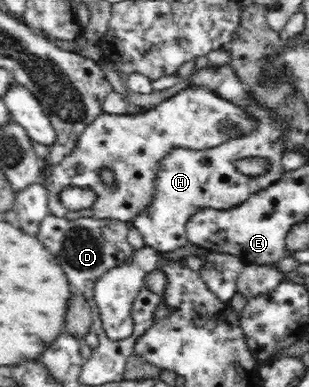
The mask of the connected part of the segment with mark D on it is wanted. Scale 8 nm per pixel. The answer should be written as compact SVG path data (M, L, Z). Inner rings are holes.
M50 214L41 221L39 241L57 257L69 285L84 293L86 300L96 313L97 307L93 299L95 282L107 271L125 264L134 253L134 248L127 241L128 228L125 222L113 219L80 218L67 220Z

